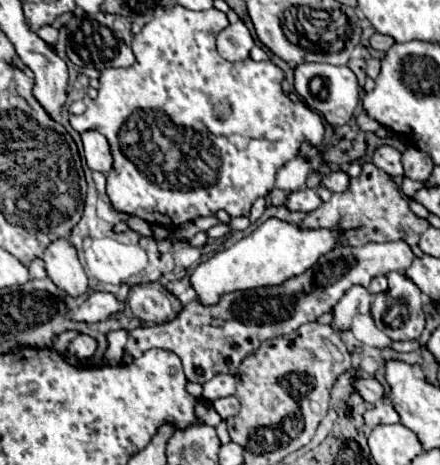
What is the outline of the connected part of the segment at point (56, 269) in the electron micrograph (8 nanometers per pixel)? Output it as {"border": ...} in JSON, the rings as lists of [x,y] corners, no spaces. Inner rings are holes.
{"border":[[[69,237],[51,243],[43,253],[43,261],[47,275],[57,287],[67,291],[69,295],[83,295],[87,291],[87,275]]]}

